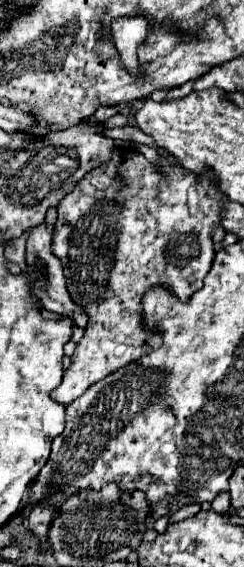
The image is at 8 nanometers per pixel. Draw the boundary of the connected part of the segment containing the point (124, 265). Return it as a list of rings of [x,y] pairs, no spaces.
[[[113,150],[113,158],[105,164],[105,166],[99,166],[97,170],[91,170],[75,188],[73,192],[69,192],[57,206],[59,214],[57,214],[57,224],[55,224],[55,236],[53,236],[53,254],[63,262],[63,270],[65,270],[65,280],[67,280],[67,290],[69,290],[69,296],[71,300],[81,306],[85,310],[85,314],[89,316],[89,322],[85,326],[85,334],[83,334],[83,340],[77,344],[73,356],[71,356],[71,366],[67,368],[65,376],[63,376],[63,382],[61,386],[57,386],[53,392],[51,392],[51,398],[63,406],[71,404],[75,398],[79,398],[81,394],[85,394],[85,390],[103,380],[105,376],[117,372],[119,368],[139,360],[143,354],[149,354],[151,350],[155,350],[155,346],[161,344],[159,338],[149,338],[143,330],[141,330],[141,298],[145,294],[145,290],[149,288],[155,288],[155,286],[167,286],[181,302],[187,302],[191,298],[193,292],[197,292],[201,286],[203,286],[203,278],[207,276],[207,272],[211,270],[211,264],[213,264],[213,238],[211,238],[211,230],[213,230],[213,224],[219,224],[221,222],[221,202],[225,200],[225,194],[219,194],[219,190],[215,188],[215,184],[211,182],[211,174],[209,176],[193,176],[191,172],[185,172],[185,168],[175,168],[175,166],[169,166],[169,162],[161,160],[161,170],[155,170],[139,152],[135,150]]]

